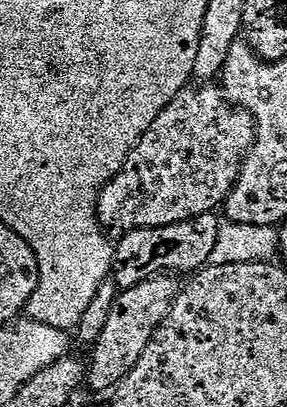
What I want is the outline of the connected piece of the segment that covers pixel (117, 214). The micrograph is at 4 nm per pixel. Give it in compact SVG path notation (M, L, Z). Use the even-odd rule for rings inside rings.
M188 85L168 104L165 112L153 120L137 148L129 152L125 168L121 168L121 172L117 172L117 176L113 176L110 184L99 193L99 223L104 230L116 230L116 235L122 236L130 230L181 224L185 220L193 220L193 216L218 211L235 187L243 161L254 142L255 120L249 111L232 104L218 85Z

